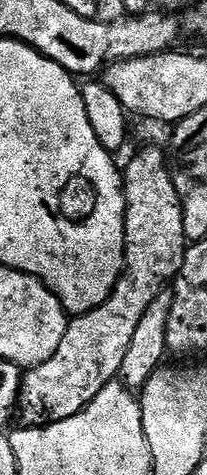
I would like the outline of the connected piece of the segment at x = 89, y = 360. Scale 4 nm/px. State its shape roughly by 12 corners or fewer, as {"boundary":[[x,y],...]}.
{"boundary":[[164,151],[123,168],[125,269],[21,378],[19,420],[75,418],[120,377],[187,241]]}

